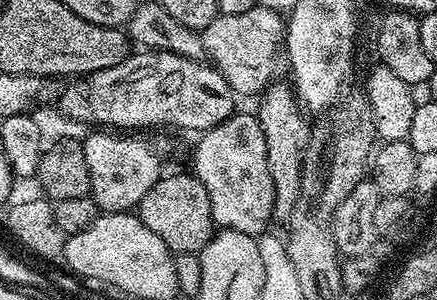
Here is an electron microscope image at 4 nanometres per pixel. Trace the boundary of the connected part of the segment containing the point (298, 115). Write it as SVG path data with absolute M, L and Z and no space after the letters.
M291 83L269 84L259 97L258 103L258 119L262 126L262 134L266 138L266 158L270 162L270 179L274 182L275 215L286 218L298 202L298 190L302 186L302 162L306 158L310 139L310 124L304 121L306 113L301 108Z

